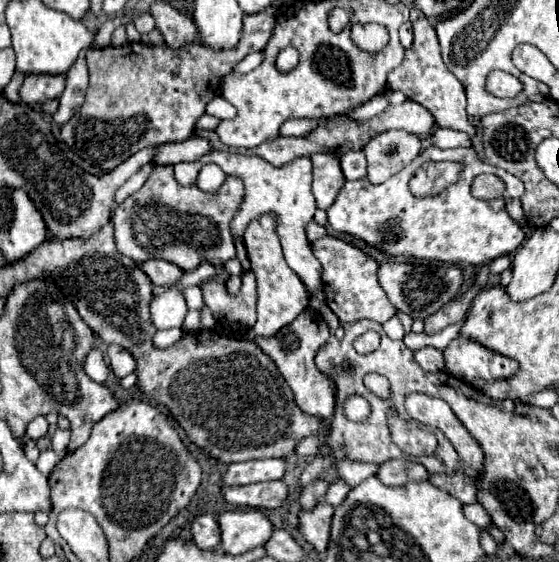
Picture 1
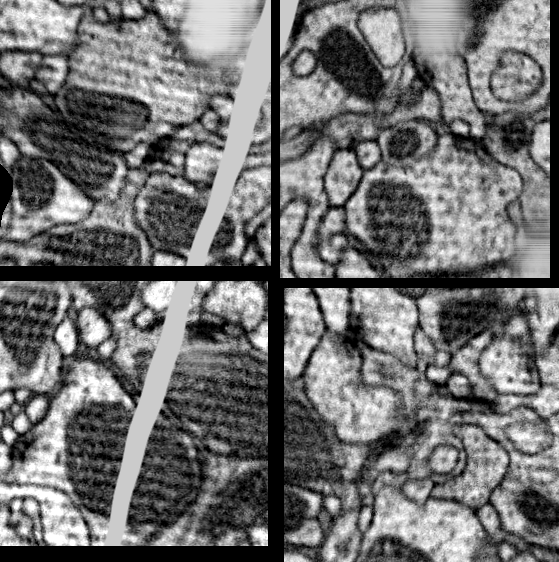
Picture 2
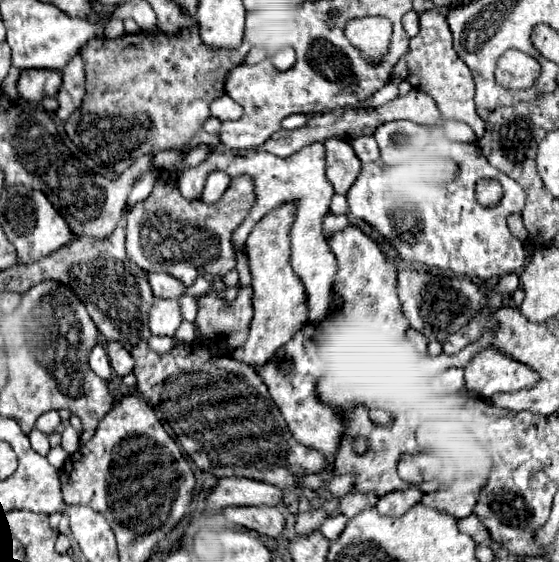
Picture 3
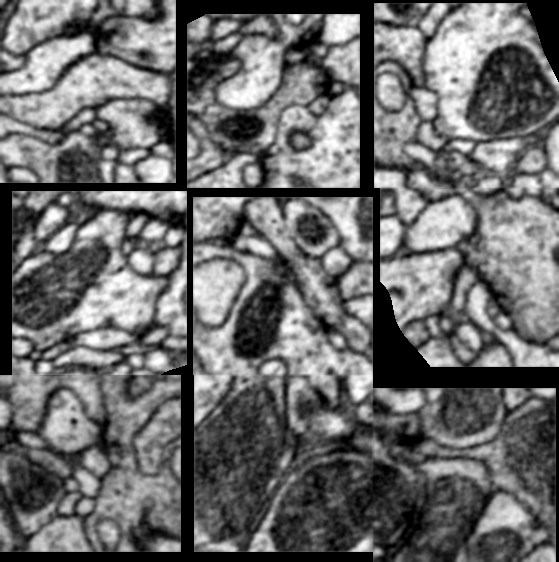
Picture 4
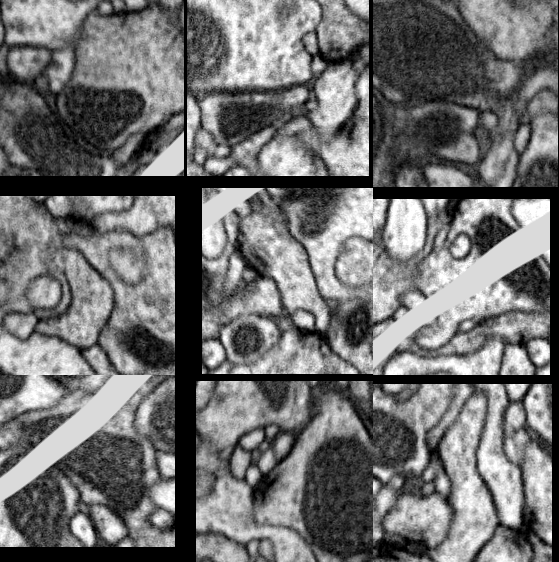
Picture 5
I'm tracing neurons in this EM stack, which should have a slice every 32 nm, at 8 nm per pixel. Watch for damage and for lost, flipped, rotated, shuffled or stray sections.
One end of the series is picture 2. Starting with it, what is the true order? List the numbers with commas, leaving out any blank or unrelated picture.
2, 5, 4, 3, 1

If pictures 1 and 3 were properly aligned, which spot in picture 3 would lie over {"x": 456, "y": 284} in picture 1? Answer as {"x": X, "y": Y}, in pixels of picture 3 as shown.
{"x": 472, "y": 300}

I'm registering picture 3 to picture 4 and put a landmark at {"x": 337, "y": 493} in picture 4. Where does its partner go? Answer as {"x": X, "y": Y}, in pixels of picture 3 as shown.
{"x": 149, "y": 496}

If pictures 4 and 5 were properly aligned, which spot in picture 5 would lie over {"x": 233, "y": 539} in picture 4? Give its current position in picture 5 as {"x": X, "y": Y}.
{"x": 365, "y": 397}

